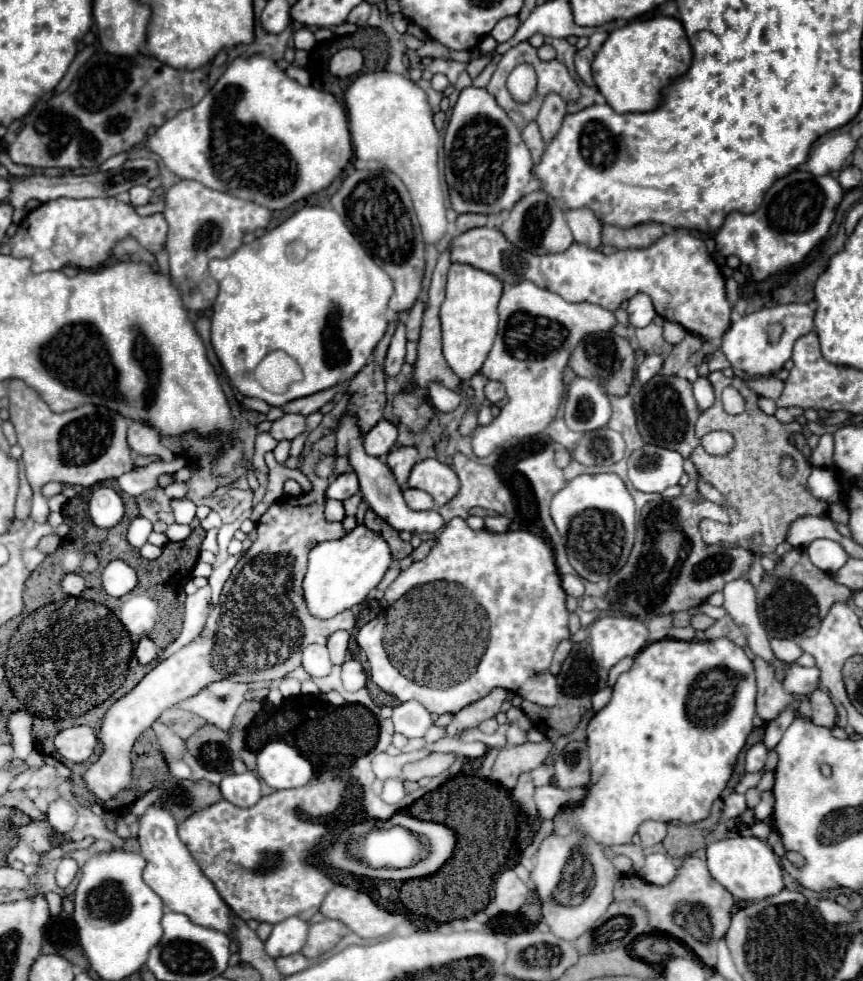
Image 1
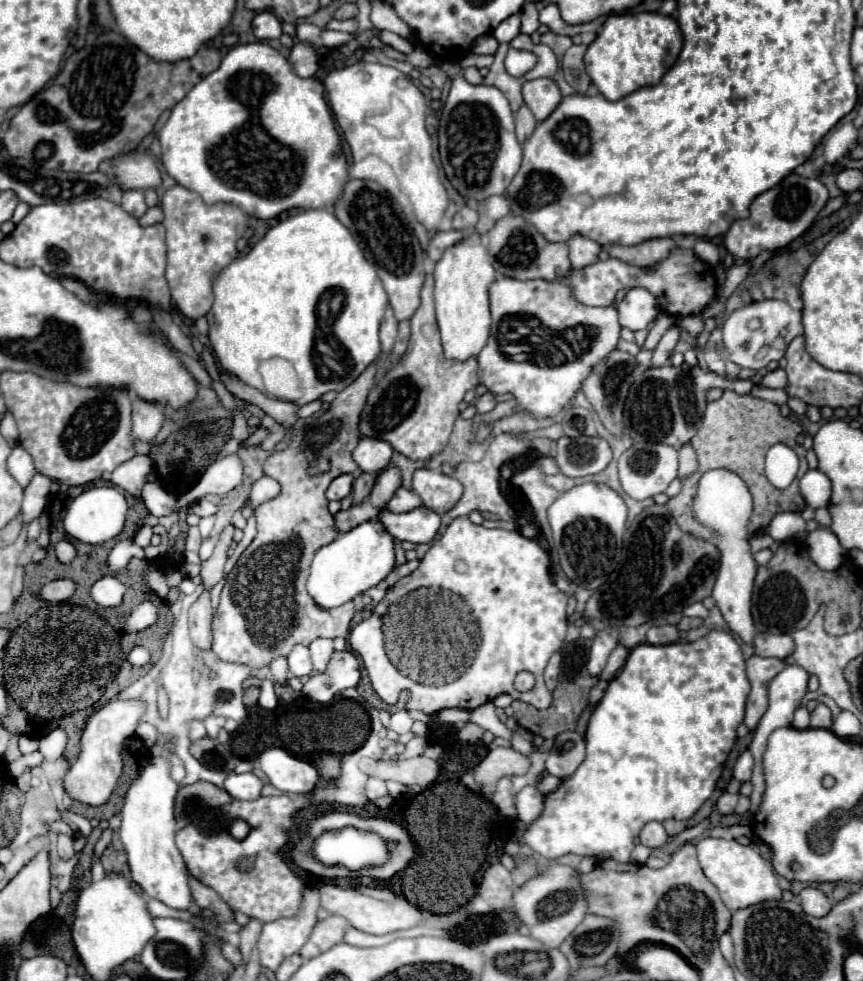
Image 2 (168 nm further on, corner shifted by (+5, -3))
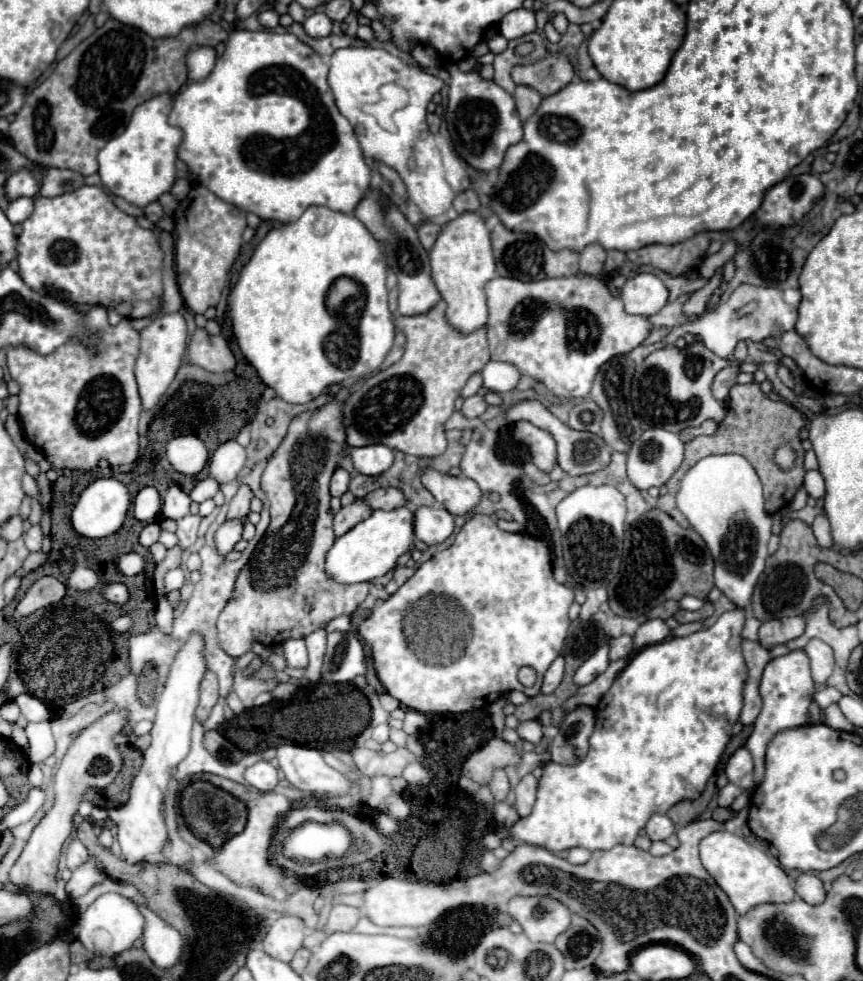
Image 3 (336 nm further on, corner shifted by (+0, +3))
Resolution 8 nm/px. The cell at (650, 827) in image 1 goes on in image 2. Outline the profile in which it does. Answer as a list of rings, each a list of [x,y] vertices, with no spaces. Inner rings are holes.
[[[648,823],[644,825],[644,829],[640,831],[640,843],[646,847],[662,847],[668,841],[668,833],[662,827],[662,823]]]

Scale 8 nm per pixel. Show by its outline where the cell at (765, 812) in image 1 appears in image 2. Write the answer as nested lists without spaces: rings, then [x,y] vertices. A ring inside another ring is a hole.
[[[786,665],[768,685],[768,711],[762,715],[758,727],[754,729],[754,739],[750,743],[750,753],[754,755],[754,771],[752,771],[752,779],[750,783],[754,785],[754,791],[750,795],[750,801],[752,801],[752,807],[750,807],[750,813],[756,813],[758,807],[760,807],[760,801],[762,801],[762,793],[764,793],[764,777],[762,777],[762,753],[766,749],[766,741],[770,737],[770,733],[774,729],[780,729],[780,727],[790,727],[792,725],[792,715],[794,711],[800,707],[804,695],[808,691],[808,673],[806,669],[802,669],[800,665]]]

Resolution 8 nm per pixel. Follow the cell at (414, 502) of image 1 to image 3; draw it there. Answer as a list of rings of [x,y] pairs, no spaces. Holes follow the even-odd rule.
[[[387,487],[387,489],[377,489],[365,497],[373,509],[399,509],[407,505],[407,497],[403,489],[397,487]]]

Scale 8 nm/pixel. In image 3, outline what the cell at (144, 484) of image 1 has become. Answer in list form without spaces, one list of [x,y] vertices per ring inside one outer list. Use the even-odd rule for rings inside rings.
[[[173,485],[173,487],[169,487],[169,491],[163,497],[161,513],[167,519],[181,519],[189,513],[189,503],[191,503],[189,495],[185,491],[181,491],[177,485]]]

